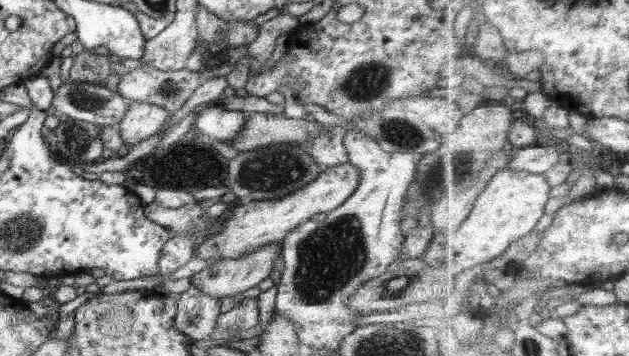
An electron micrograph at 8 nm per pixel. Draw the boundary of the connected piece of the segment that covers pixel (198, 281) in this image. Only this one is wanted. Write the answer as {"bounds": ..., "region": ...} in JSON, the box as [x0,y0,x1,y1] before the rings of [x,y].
{"bounds":[190,242,282,302],"region":[[[274,242],[246,256],[237,257],[237,259],[219,259],[213,265],[191,276],[190,282],[199,290],[207,293],[209,296],[214,296],[217,298],[217,301],[221,302],[221,298],[245,292],[269,277],[271,271],[273,271],[273,260],[280,257],[281,251],[282,242]]]}

